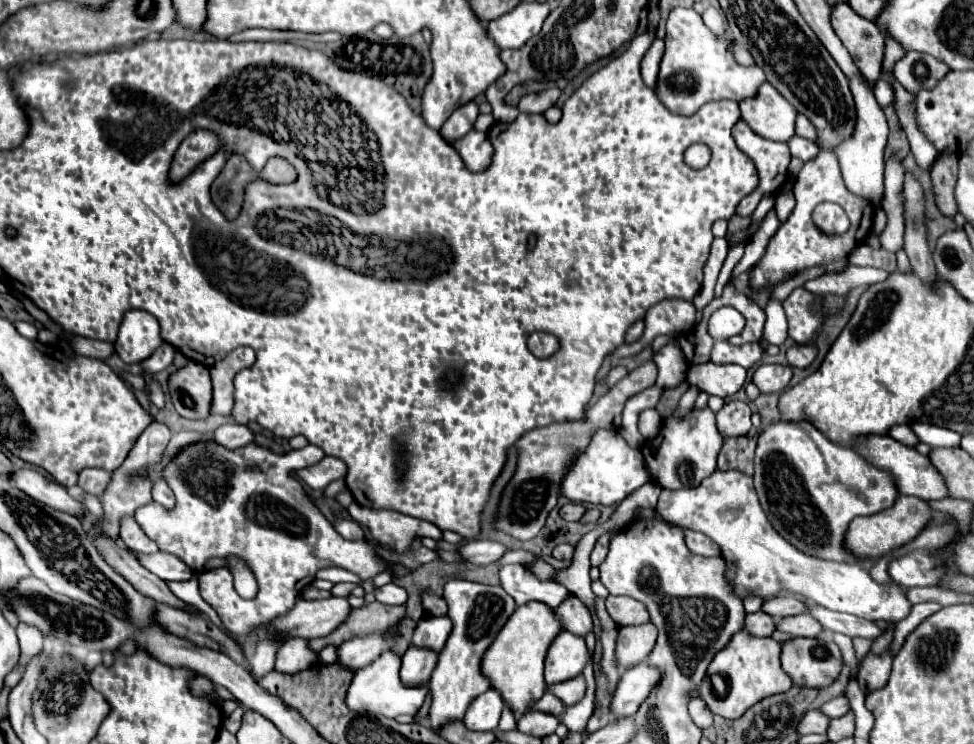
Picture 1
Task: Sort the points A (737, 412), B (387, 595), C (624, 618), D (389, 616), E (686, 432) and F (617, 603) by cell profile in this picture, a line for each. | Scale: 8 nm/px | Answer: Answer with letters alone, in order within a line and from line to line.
A
B
C F
D
E

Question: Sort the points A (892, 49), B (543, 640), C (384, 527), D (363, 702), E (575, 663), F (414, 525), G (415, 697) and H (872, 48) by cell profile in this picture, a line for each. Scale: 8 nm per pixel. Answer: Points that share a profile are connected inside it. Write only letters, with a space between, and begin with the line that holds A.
A
B
C F
D G
E
H

